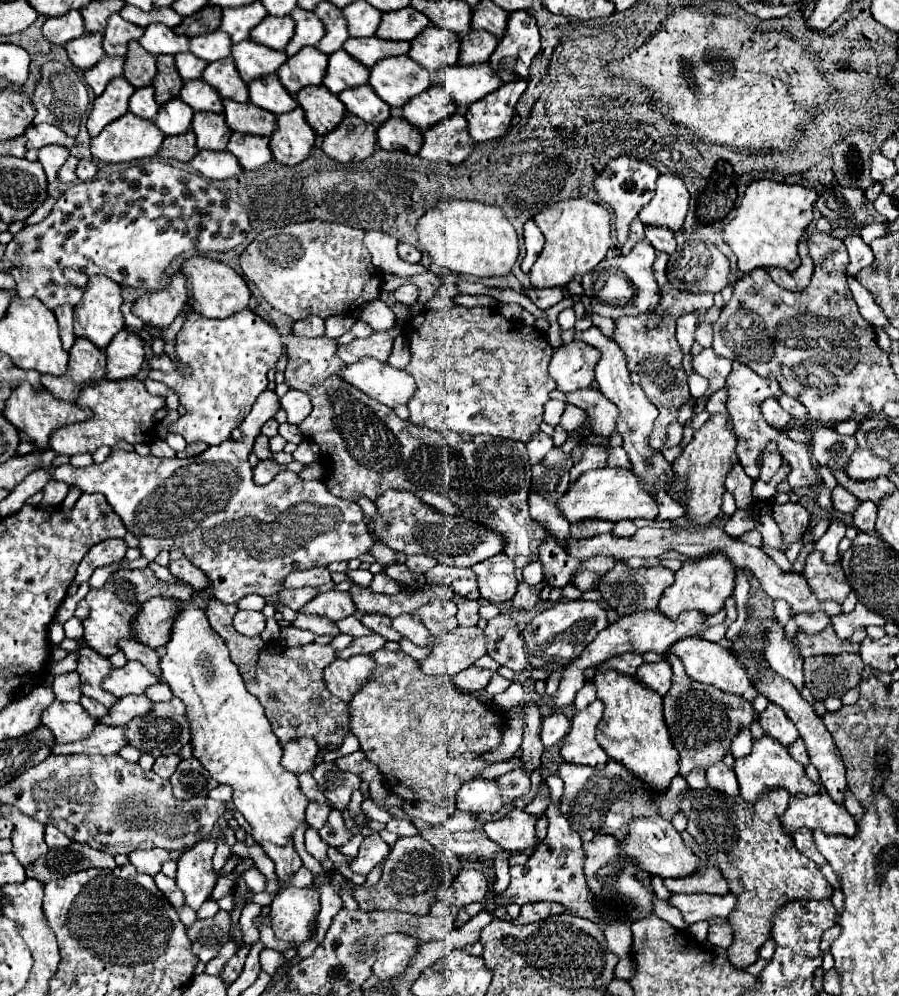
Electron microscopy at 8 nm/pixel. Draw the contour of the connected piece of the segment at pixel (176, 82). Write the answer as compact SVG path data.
M167 54L157 56L157 76L153 80L157 104L165 104L177 98L181 86L183 86L183 80L175 68L175 58Z

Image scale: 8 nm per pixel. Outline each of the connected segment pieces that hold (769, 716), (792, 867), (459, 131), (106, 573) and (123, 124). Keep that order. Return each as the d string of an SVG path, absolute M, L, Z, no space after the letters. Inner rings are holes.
M769 702L765 712L759 714L759 724L763 726L763 732L767 736L779 740L783 746L791 746L799 738L795 724L787 718L783 708L779 708L777 704Z
M713 788L705 790L693 790L689 798L685 798L679 808L687 814L687 832L697 840L703 852L709 852L711 856L717 858L719 870L723 872L725 880L729 882L729 890L737 896L737 906L735 912L727 918L727 922L735 930L735 940L729 948L729 962L737 970L745 970L759 958L759 948L771 938L771 916L775 910L791 900L831 900L833 888L831 884L823 878L821 870L817 868L815 862L807 860L803 854L799 854L793 846L793 838L783 832L783 824L779 816L787 810L789 804L789 792L783 792L783 788L765 792L755 804L747 804L743 798L733 802L721 792L715 792Z
M451 114L447 120L435 124L423 134L423 146L419 156L435 162L461 164L471 152L471 136L467 132L467 120L461 114Z
M111 564L111 566L103 566L103 568L97 568L95 572L93 572L93 576L89 578L89 584L91 584L91 588L99 588L99 586L103 586L105 584L105 580L111 576L111 572L115 572L115 570L119 570L119 566L117 564Z
M129 112L125 116L121 116L119 120L111 122L109 126L105 126L105 130L97 136L91 138L91 154L101 160L101 162L109 162L109 164L119 164L119 162L133 162L133 160L141 160L141 158L151 158L159 152L161 142L163 142L163 134L159 132L159 128L151 122L151 120L143 120L139 116L131 116Z

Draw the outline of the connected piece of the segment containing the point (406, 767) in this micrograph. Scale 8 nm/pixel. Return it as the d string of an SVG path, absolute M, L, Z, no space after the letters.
M381 648L371 656L379 666L375 678L369 680L349 702L351 732L359 738L367 760L377 764L381 774L387 778L393 794L407 802L431 802L441 806L447 814L455 812L455 796L461 784L477 778L479 772L489 766L483 760L483 754L503 742L503 716L485 702L479 702L475 696L455 692L449 680L421 672L419 662L401 650L387 652Z

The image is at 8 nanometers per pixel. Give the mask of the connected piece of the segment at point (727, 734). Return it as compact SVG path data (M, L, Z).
M667 654L665 660L673 668L671 690L663 696L665 724L669 728L671 742L679 752L679 776L687 776L695 768L709 768L711 764L721 762L723 756L729 754L731 742L737 732L753 724L757 710L751 702L739 696L691 680L687 672L683 672L683 664L679 664L677 656Z

